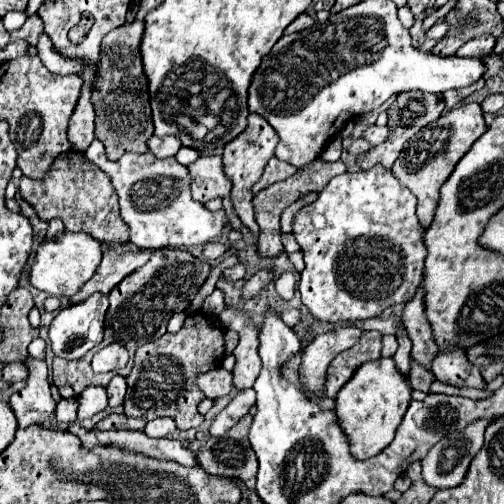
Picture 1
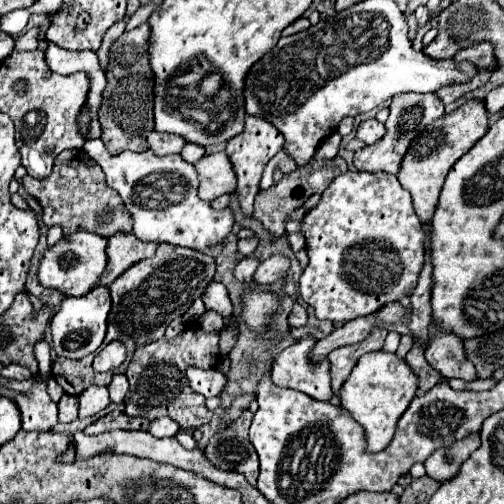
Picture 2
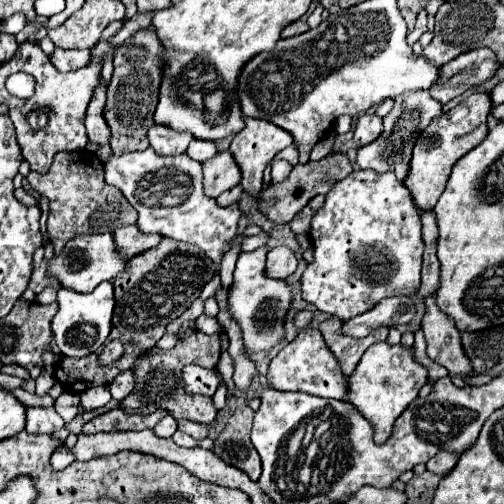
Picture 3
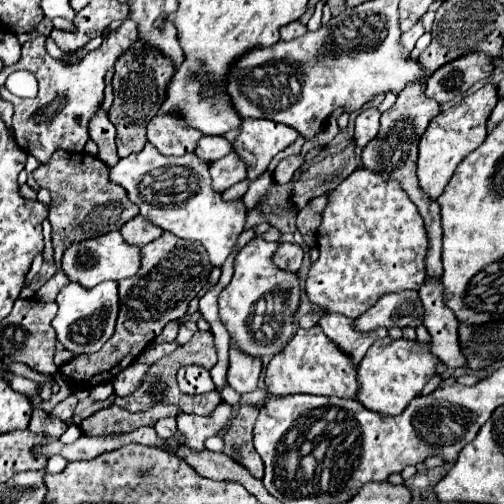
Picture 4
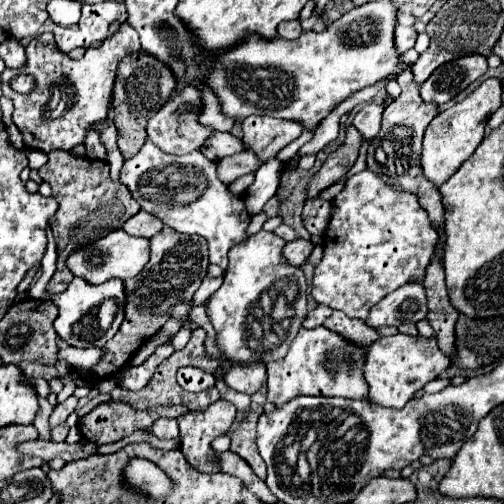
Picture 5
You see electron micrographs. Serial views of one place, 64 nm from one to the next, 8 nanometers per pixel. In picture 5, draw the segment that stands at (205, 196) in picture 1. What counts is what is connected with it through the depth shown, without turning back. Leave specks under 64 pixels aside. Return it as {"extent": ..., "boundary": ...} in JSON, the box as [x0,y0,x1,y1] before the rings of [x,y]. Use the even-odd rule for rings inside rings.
{"extent":[218,152,262,184],"boundary":[[[240,152],[234,156],[226,156],[224,160],[218,160],[218,172],[220,178],[224,178],[226,184],[232,184],[236,178],[248,174],[248,172],[256,172],[262,166],[260,158],[256,156],[256,152]]]}

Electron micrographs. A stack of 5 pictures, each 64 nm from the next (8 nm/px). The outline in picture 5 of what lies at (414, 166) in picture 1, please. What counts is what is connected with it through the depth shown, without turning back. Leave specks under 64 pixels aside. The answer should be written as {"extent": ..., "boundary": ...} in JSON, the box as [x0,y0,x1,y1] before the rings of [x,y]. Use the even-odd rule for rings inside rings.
{"extent":[422,78,502,186],"boundary":[[[498,78],[484,80],[474,92],[470,92],[462,102],[454,104],[452,108],[440,112],[424,132],[422,144],[422,168],[428,180],[436,182],[438,186],[444,184],[456,168],[470,158],[470,154],[478,148],[484,138],[484,128],[488,118],[502,106],[502,82]]]}

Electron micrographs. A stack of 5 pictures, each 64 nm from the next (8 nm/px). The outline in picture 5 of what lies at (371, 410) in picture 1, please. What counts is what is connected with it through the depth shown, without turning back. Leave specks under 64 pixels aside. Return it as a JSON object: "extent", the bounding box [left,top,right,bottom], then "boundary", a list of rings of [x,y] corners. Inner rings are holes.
{"extent":[364,334,450,408],"boundary":[[[396,334],[378,338],[368,350],[368,360],[364,366],[364,378],[370,386],[370,402],[390,408],[402,408],[422,386],[450,368],[450,358],[438,348],[434,338]]]}

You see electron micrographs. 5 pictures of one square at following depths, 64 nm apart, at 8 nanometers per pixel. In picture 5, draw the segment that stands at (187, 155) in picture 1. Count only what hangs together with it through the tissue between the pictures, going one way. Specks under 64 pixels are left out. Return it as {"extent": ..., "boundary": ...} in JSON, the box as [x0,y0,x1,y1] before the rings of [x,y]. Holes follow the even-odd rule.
{"extent":[202,132,246,160],"boundary":[[[216,132],[214,136],[210,136],[210,140],[206,140],[206,144],[202,148],[204,156],[208,156],[210,160],[220,160],[224,156],[230,156],[230,154],[236,154],[242,150],[246,150],[244,140],[236,138],[230,132]]]}

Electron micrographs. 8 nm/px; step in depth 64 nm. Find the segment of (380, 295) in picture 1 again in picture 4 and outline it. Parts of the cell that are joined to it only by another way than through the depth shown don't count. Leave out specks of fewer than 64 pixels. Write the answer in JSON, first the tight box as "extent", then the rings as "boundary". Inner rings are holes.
{"extent":[306,168,428,318],"boundary":[[[366,168],[354,170],[346,180],[338,184],[336,190],[328,194],[328,204],[324,208],[324,218],[318,228],[318,248],[320,258],[312,264],[306,278],[306,294],[310,302],[324,310],[340,312],[348,318],[362,316],[368,308],[388,292],[400,292],[412,286],[420,288],[426,280],[426,252],[428,252],[428,232],[416,204],[408,194],[396,184],[396,180],[384,180],[376,172]]]}

